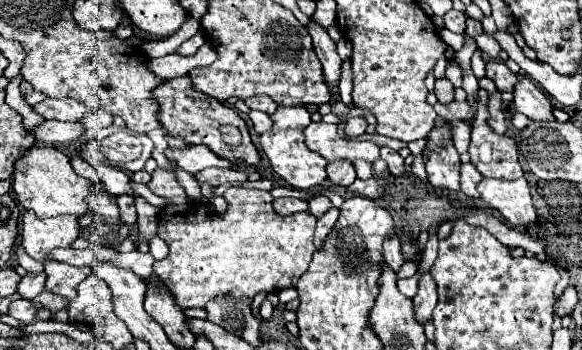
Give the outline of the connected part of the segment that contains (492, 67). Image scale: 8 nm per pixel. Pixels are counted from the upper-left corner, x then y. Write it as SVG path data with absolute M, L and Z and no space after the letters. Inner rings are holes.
M488 61L486 63L486 77L492 79L496 83L496 89L502 93L504 91L512 93L518 83L518 77L502 61Z

